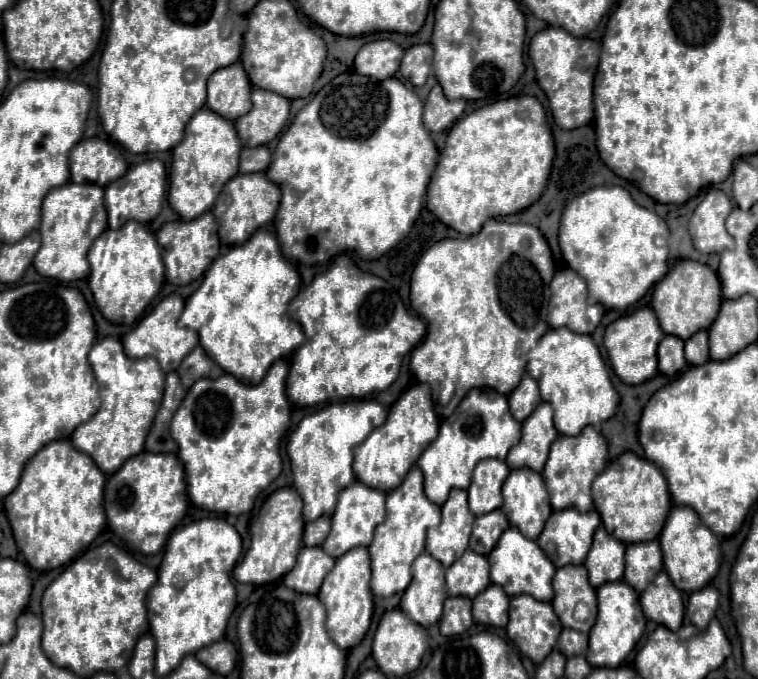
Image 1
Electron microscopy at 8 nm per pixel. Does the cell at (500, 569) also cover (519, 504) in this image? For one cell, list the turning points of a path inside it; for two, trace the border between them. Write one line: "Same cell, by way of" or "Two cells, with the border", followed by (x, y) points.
Two cells, with the border (510, 527), (518, 528), (519, 532), (521, 532), (523, 536), (526, 536), (531, 540), (536, 540)

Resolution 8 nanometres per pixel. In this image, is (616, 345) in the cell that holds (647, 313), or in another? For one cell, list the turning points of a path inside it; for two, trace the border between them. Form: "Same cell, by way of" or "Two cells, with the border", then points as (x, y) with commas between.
Same cell, by way of (630, 323)

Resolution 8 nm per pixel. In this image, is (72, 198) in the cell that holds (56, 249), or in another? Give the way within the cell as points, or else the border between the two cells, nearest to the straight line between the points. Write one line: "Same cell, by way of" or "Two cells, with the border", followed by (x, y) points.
Same cell, by way of (68, 226), (75, 203)

